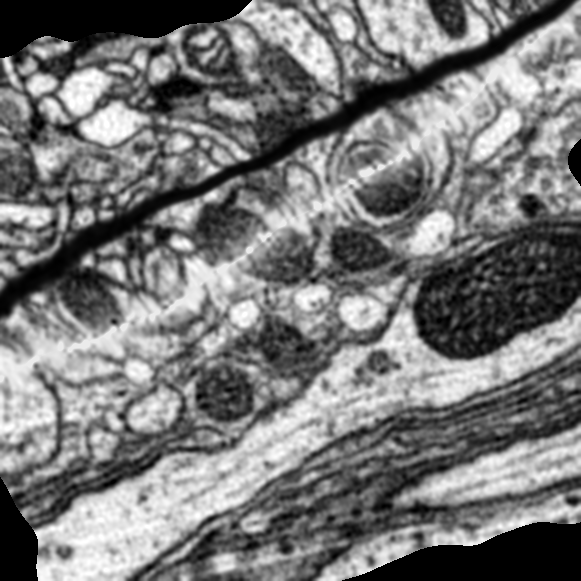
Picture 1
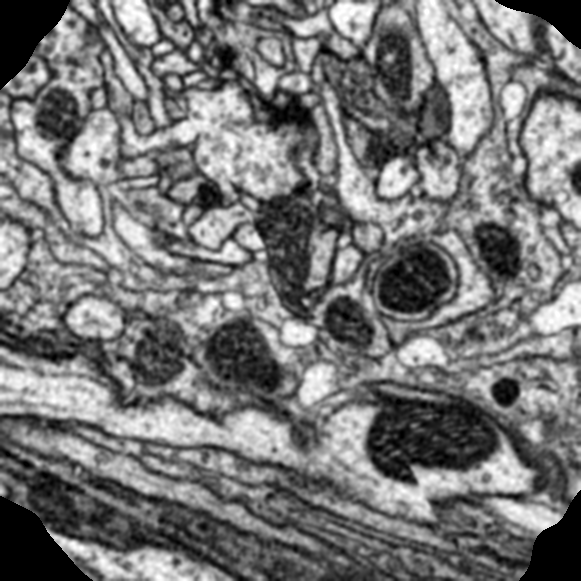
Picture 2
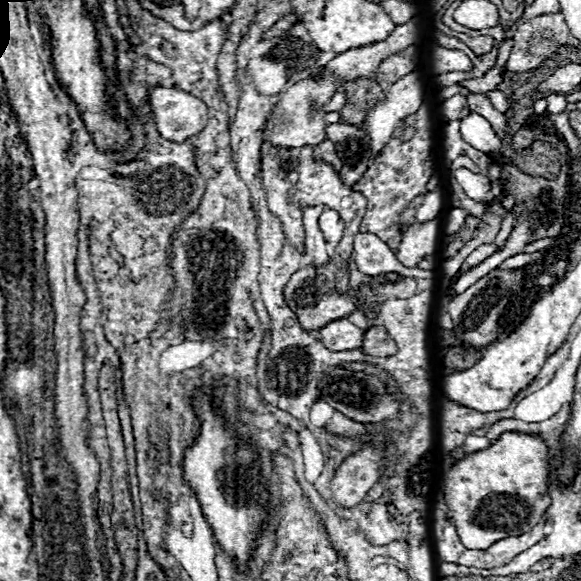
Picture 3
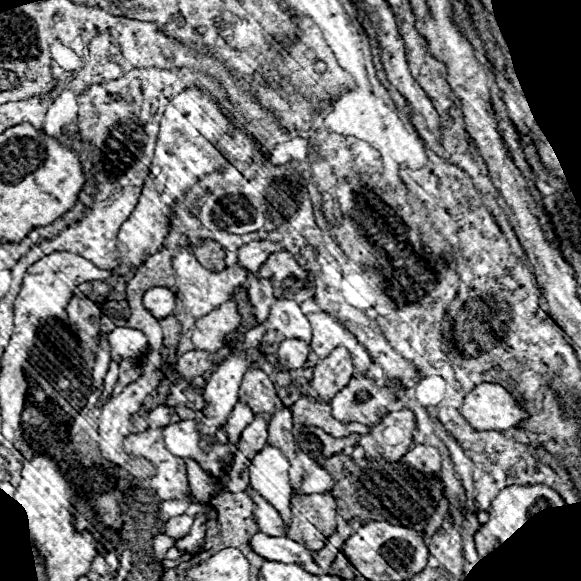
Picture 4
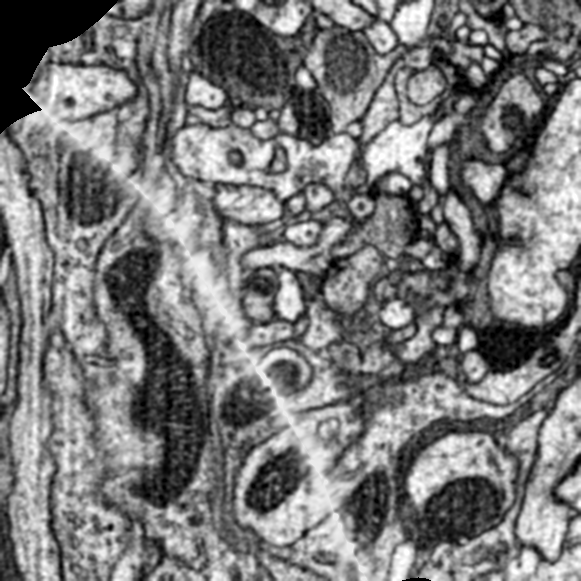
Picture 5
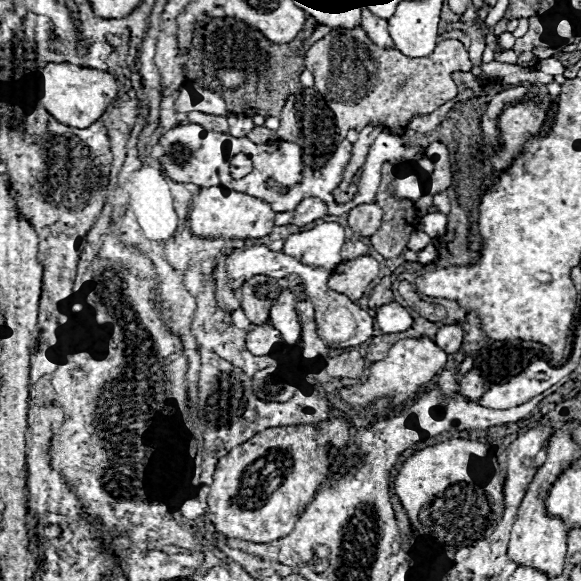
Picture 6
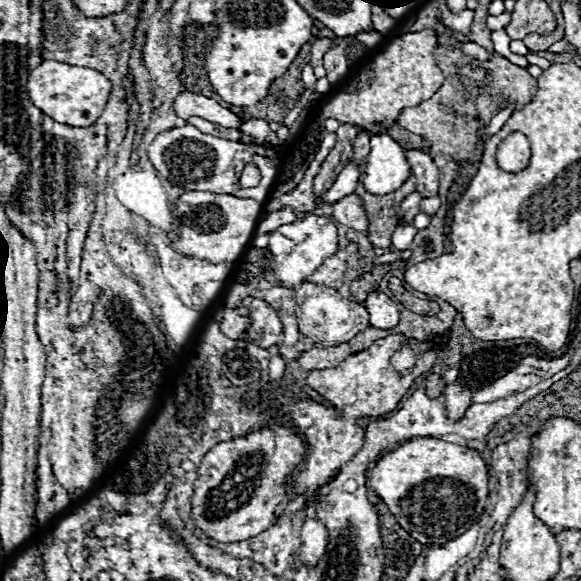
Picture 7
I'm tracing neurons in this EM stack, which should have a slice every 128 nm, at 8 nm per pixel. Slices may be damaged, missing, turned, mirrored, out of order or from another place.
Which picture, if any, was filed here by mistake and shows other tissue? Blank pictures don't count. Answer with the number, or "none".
none

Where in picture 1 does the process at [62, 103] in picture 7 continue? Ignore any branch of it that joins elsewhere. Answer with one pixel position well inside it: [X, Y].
[154, 413]

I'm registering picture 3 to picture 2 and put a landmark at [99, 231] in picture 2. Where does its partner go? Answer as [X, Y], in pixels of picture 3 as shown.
[279, 81]

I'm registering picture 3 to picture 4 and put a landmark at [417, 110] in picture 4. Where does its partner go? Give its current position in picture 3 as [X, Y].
[116, 412]

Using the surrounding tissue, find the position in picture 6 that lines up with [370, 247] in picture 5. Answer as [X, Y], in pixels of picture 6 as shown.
[375, 254]

